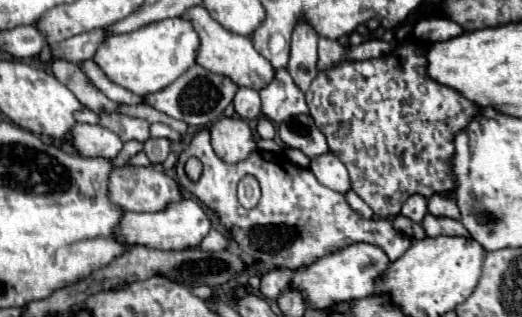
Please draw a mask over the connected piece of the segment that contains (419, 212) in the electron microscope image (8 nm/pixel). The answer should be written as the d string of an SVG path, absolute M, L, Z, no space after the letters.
M414 194L414 196L410 196L410 198L404 202L404 206L402 206L402 214L408 216L408 218L412 218L414 222L422 222L424 214L428 212L426 204L428 204L428 200L426 200L424 196Z

